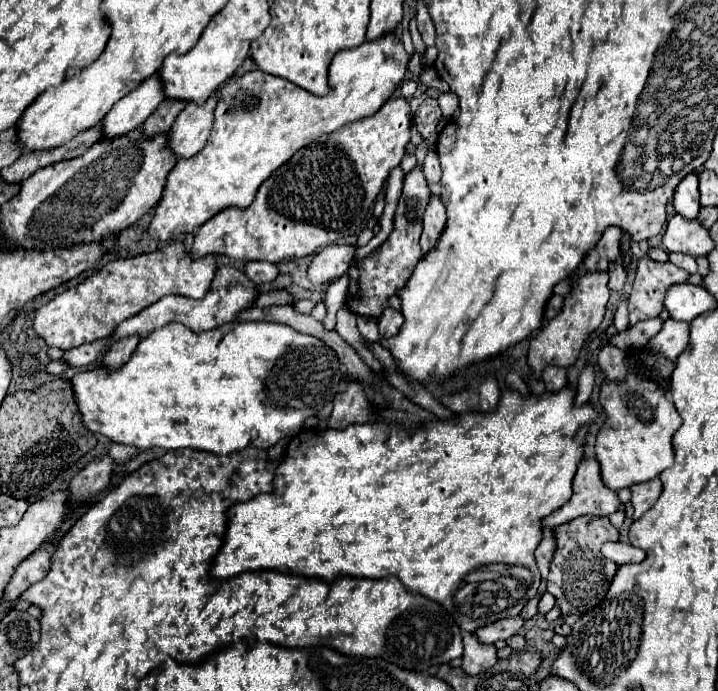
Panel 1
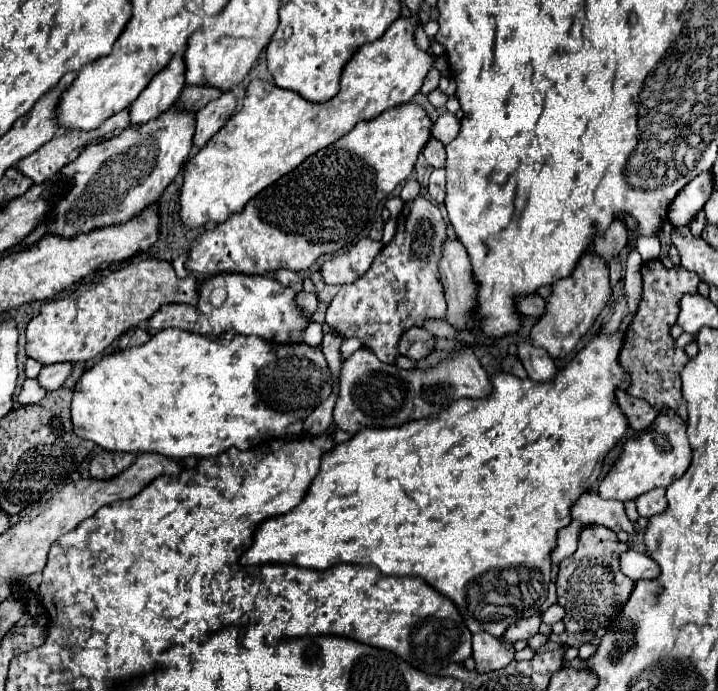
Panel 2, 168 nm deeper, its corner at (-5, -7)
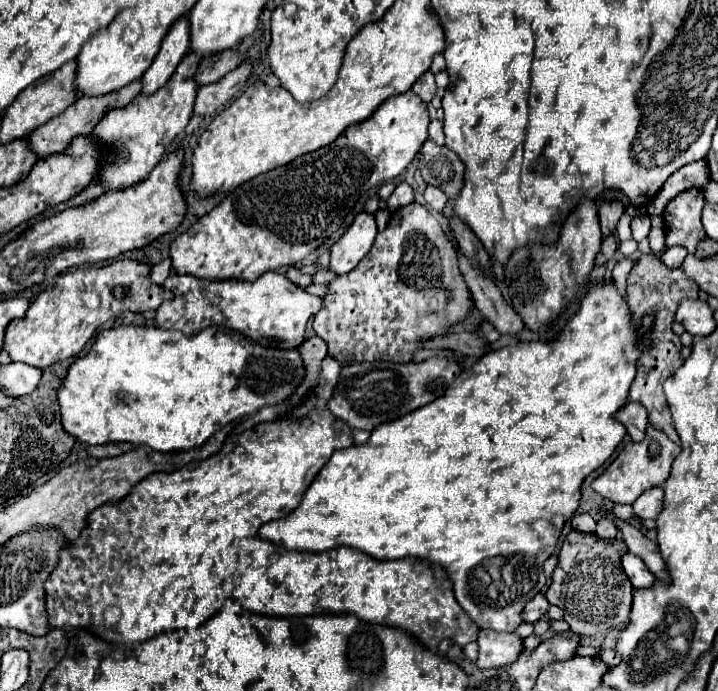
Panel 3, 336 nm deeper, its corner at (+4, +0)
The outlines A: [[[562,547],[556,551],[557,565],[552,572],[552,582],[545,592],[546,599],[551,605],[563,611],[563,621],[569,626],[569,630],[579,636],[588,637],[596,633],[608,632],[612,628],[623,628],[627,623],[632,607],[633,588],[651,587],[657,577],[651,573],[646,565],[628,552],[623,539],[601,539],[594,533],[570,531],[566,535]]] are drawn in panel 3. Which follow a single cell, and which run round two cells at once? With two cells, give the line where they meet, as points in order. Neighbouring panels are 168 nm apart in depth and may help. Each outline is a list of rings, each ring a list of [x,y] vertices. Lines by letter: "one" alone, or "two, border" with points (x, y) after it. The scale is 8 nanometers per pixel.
A: two, border (627, 552), (620, 558), (620, 565), (633, 587)

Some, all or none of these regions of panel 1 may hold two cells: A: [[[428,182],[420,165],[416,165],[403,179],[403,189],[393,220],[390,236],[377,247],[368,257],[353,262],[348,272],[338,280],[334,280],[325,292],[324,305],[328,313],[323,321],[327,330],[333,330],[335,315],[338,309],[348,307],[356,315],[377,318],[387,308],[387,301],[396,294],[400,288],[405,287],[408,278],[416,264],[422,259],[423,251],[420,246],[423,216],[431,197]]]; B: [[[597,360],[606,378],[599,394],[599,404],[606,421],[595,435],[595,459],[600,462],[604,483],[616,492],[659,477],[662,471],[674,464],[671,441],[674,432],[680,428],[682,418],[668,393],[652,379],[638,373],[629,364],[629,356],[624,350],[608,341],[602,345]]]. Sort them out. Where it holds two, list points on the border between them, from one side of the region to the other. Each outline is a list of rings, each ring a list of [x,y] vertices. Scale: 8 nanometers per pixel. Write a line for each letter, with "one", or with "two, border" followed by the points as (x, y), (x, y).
A: two, border (348, 271), (347, 288), (345, 305)
B: two, border (627, 354), (624, 357), (626, 367), (624, 377), (617, 380), (606, 380)

